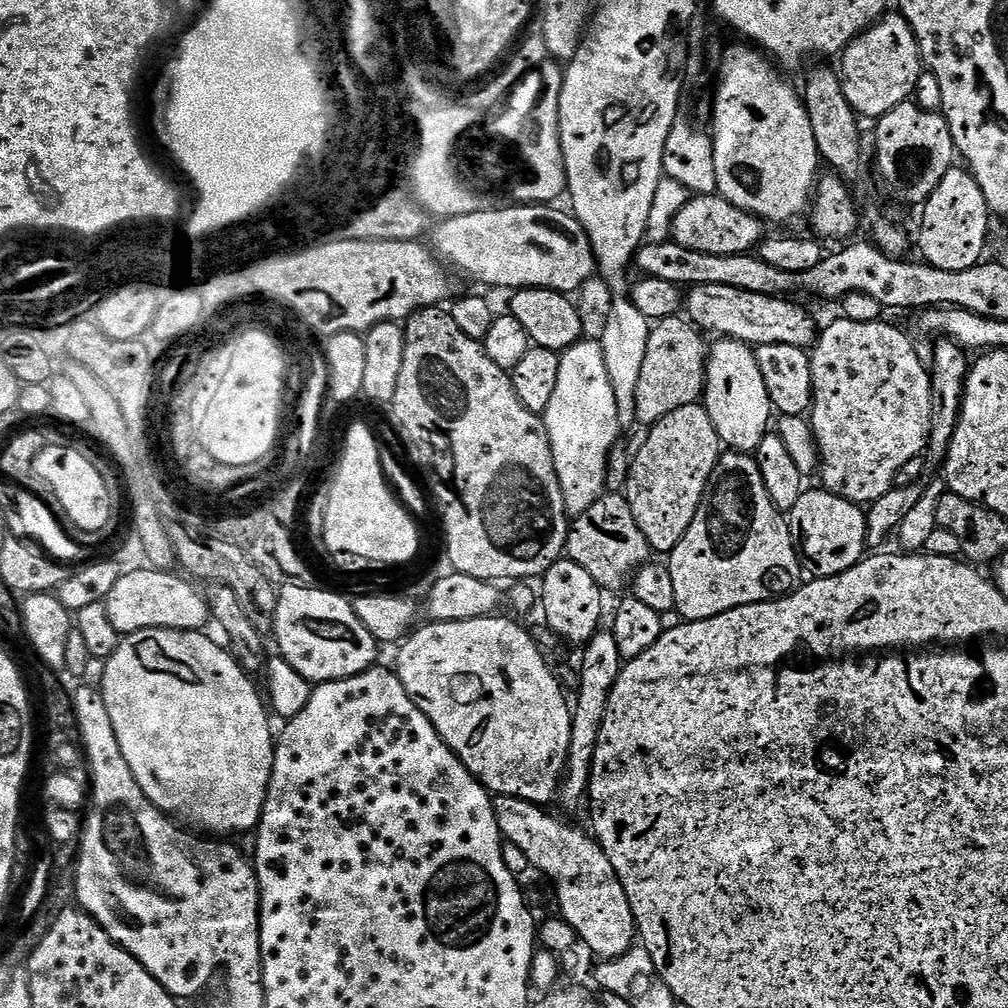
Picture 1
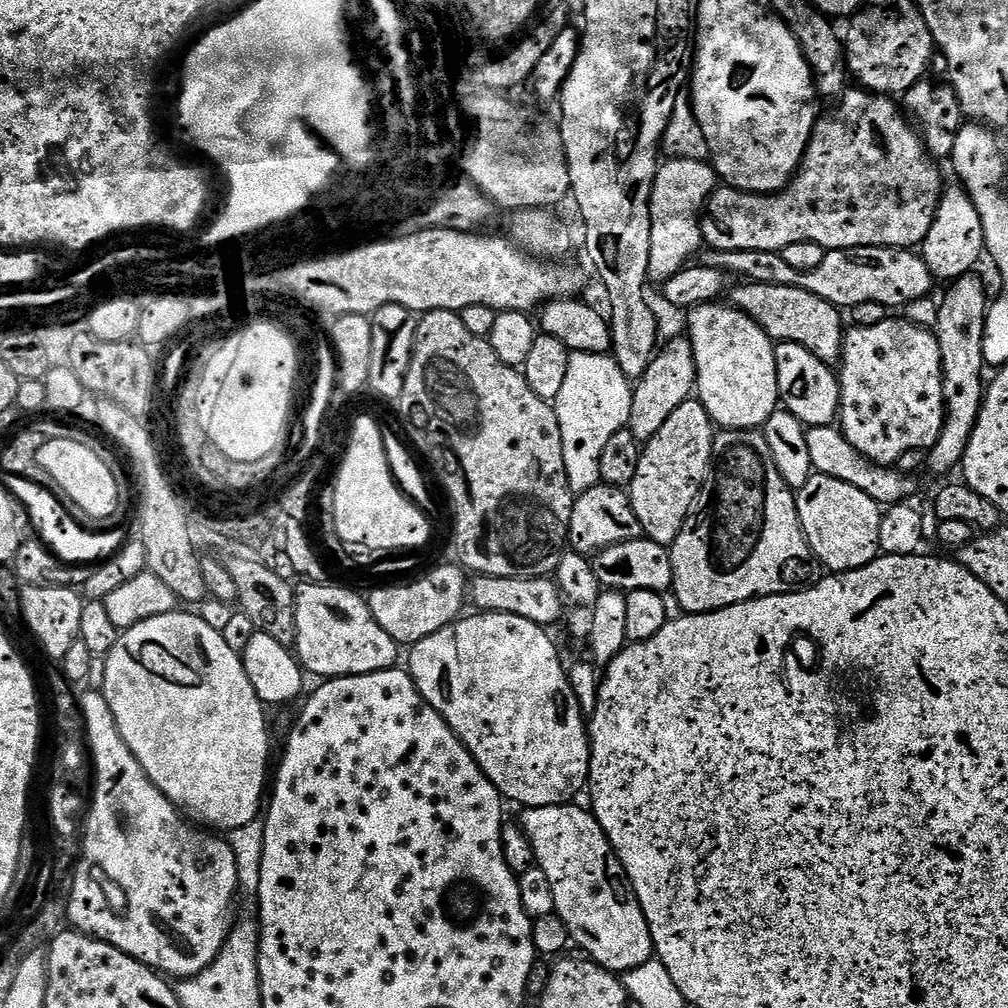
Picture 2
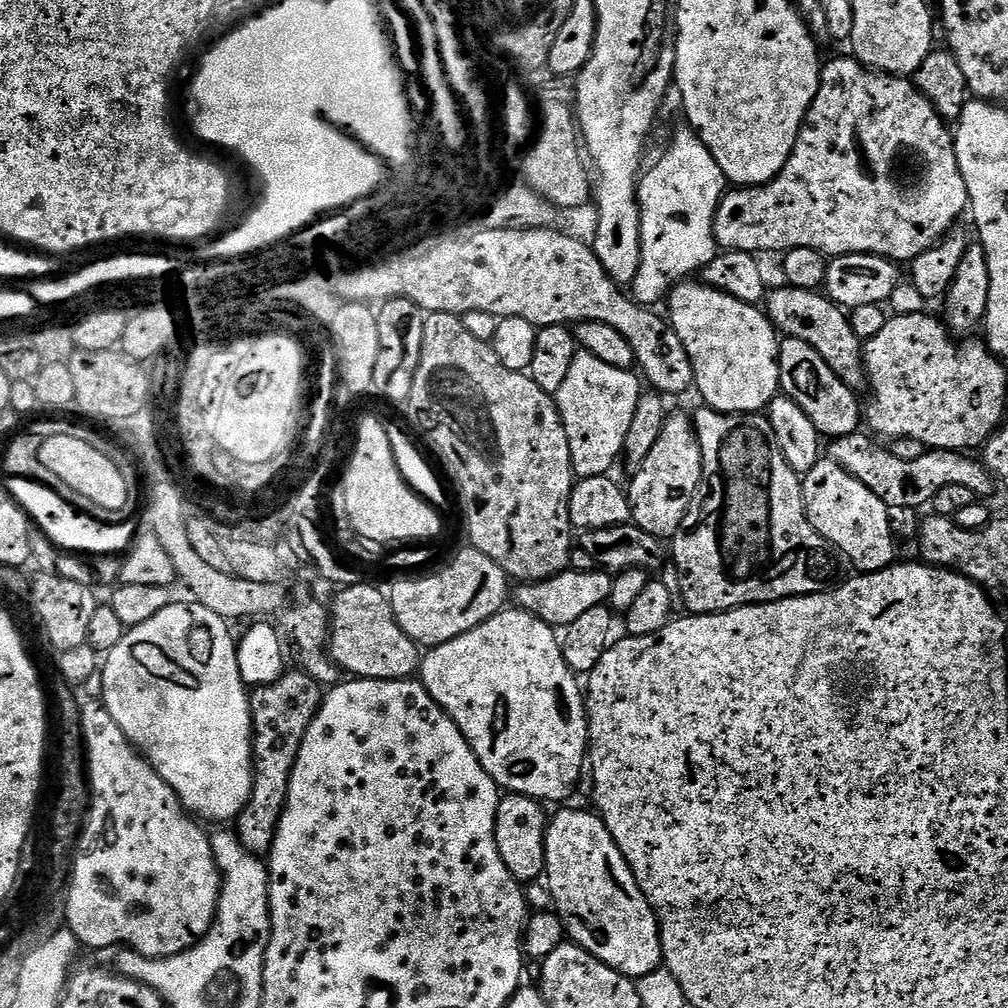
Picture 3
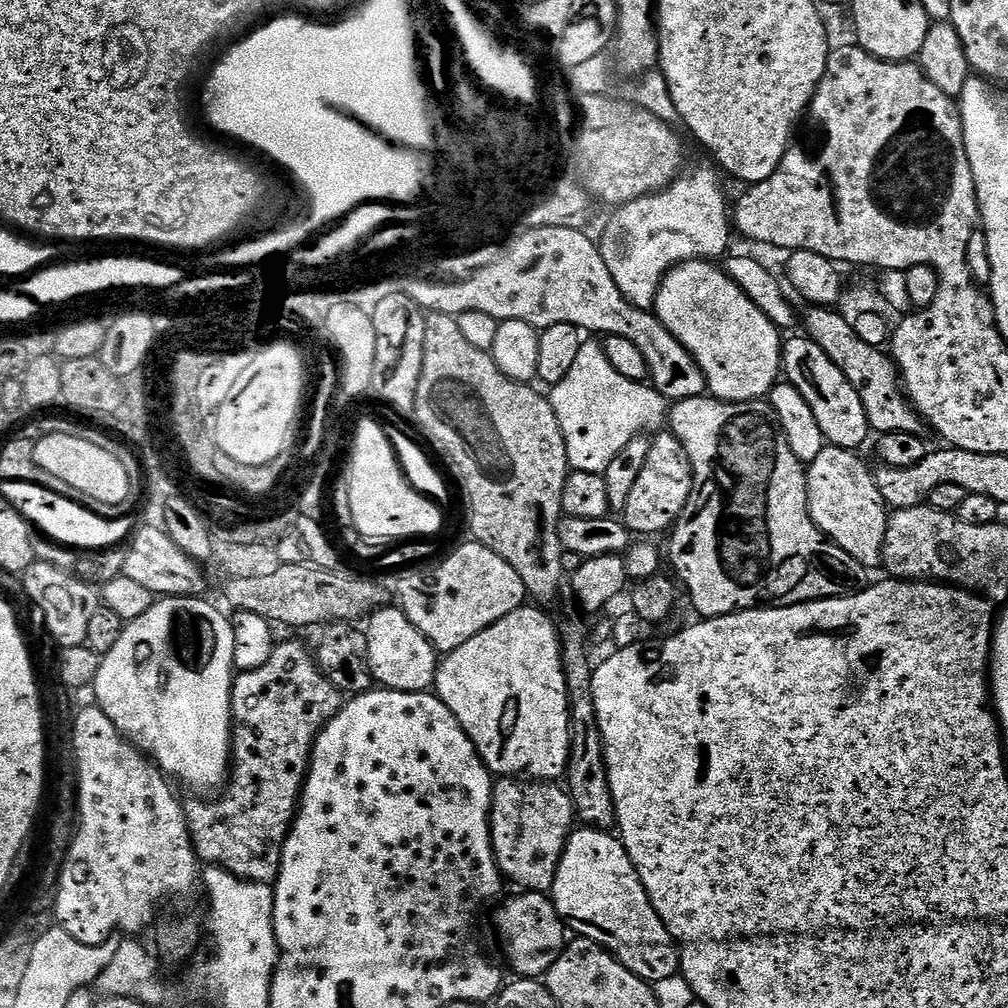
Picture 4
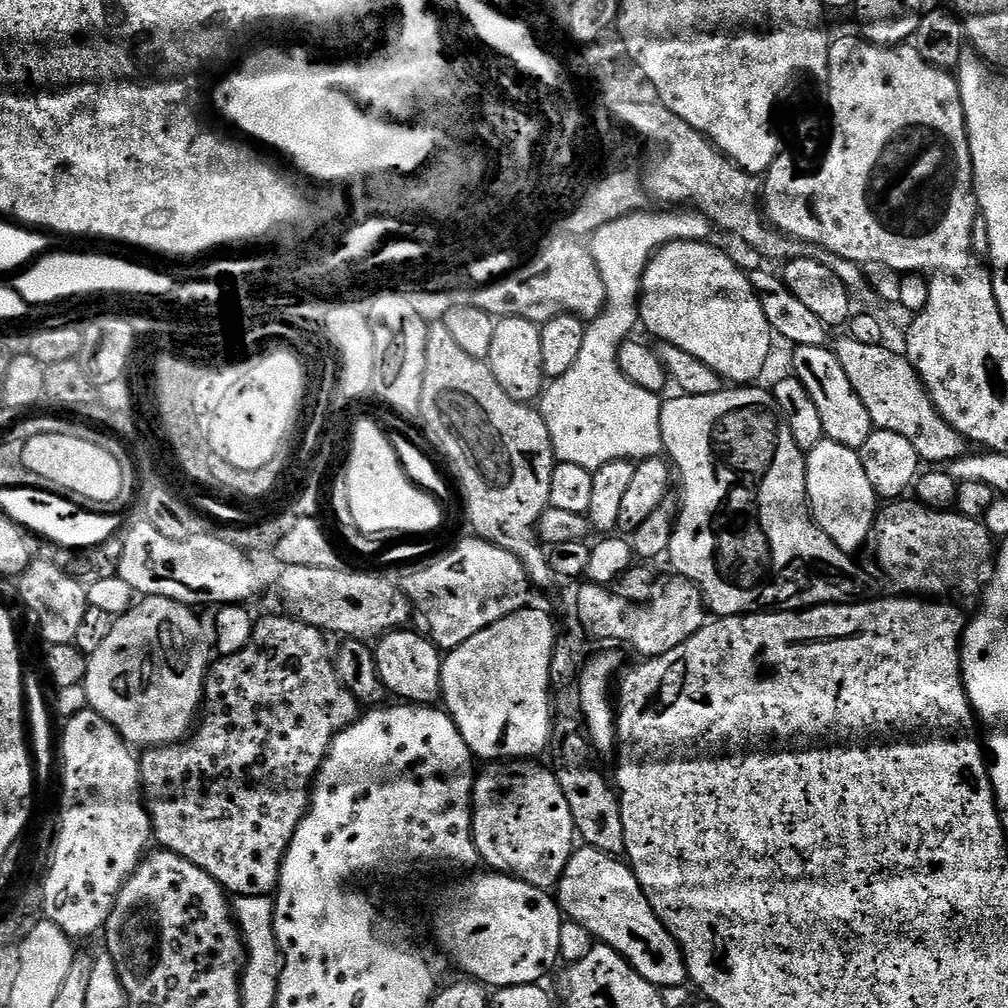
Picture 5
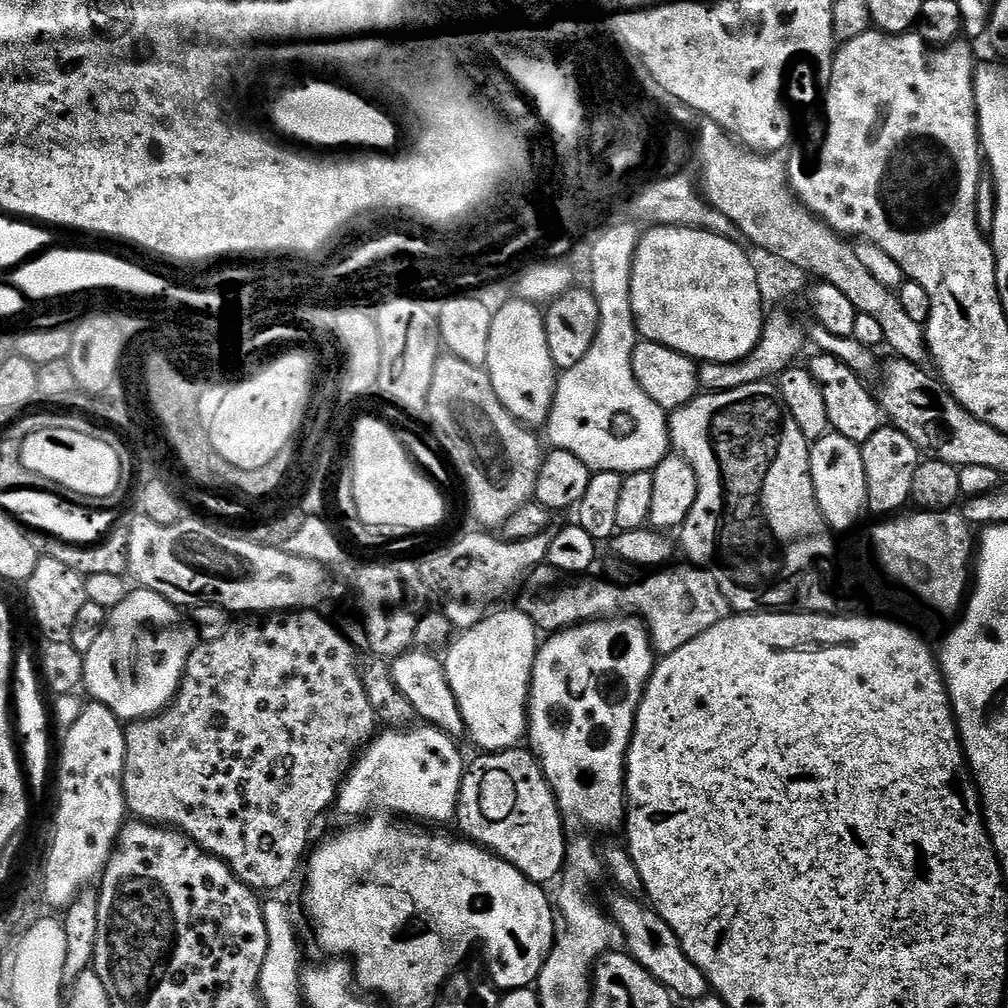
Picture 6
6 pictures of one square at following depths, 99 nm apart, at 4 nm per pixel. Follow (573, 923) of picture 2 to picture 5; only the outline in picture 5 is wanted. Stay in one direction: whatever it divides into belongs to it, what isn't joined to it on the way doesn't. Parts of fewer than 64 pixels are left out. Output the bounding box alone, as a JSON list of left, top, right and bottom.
[558,846,689,990]

